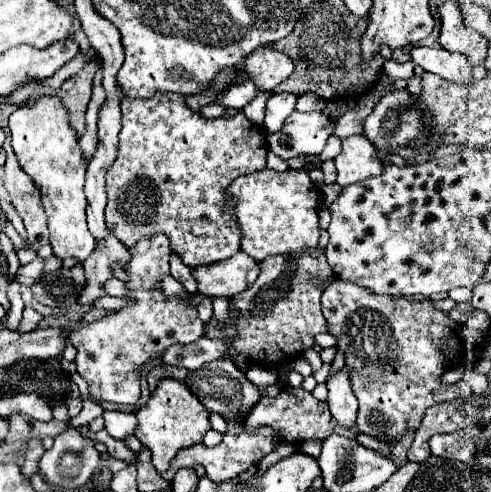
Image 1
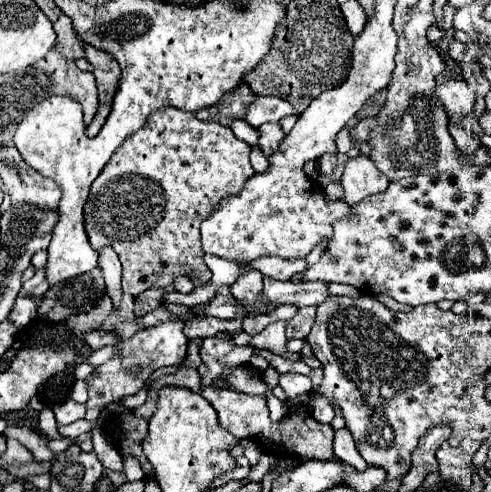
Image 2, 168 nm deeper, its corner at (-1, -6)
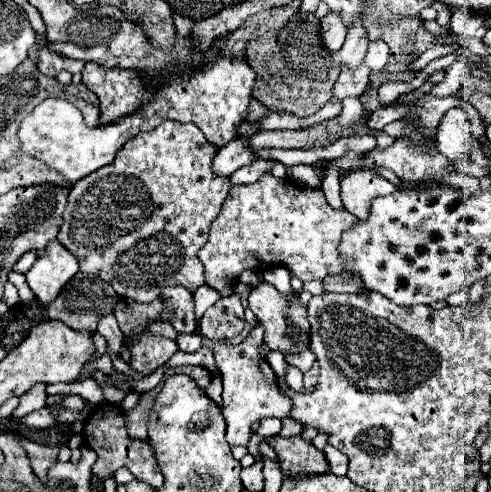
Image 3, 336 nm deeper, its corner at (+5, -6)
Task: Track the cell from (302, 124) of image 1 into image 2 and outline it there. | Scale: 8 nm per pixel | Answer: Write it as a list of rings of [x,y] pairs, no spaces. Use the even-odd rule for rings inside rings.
[[[275,122],[275,124],[263,124],[263,126],[259,126],[259,130],[261,130],[259,148],[267,156],[271,156],[275,152],[275,148],[279,148],[279,144],[283,142],[283,136],[287,136],[287,134],[283,132],[283,128],[281,128],[279,122]]]

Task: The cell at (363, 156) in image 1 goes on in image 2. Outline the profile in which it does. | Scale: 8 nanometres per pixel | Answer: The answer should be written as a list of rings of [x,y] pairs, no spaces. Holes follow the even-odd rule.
[[[367,156],[349,158],[341,176],[341,186],[345,190],[345,202],[349,206],[361,202],[365,196],[379,194],[387,188],[389,178],[375,168],[375,164]]]

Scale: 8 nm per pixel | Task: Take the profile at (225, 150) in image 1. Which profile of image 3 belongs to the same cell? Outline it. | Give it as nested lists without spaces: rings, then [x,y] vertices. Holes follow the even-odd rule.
[[[165,120],[149,132],[129,140],[115,156],[115,162],[77,180],[69,192],[69,204],[63,212],[63,226],[57,240],[77,256],[81,272],[97,274],[109,282],[121,298],[153,302],[163,288],[183,286],[195,292],[205,284],[203,264],[197,252],[209,238],[211,222],[217,218],[221,204],[231,188],[229,178],[213,176],[211,162],[217,148],[211,146],[195,124]]]

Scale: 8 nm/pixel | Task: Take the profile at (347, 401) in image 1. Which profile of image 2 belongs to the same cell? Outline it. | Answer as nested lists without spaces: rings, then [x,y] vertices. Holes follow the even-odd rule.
[[[341,428],[335,432],[335,442],[333,442],[333,452],[339,460],[343,460],[345,464],[353,466],[355,470],[363,472],[367,468],[367,462],[359,456],[357,448],[355,448],[355,440],[351,438],[351,432],[347,432],[347,428]]]

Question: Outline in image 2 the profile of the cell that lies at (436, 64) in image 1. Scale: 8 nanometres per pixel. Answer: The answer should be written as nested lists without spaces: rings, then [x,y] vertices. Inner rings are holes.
[[[447,78],[435,84],[435,92],[439,92],[439,100],[443,102],[443,106],[449,112],[453,112],[449,122],[453,126],[463,126],[461,120],[465,114],[473,112],[473,102],[475,102],[469,84],[463,78]]]

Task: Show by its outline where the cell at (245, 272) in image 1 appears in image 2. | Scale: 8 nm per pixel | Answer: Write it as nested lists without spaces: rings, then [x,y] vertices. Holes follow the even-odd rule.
[[[259,270],[243,272],[231,286],[231,296],[237,298],[245,306],[259,306],[261,290],[263,290],[263,274]]]

